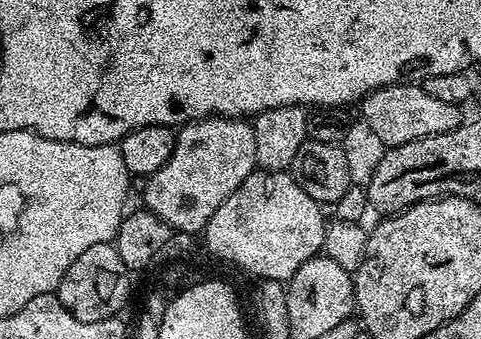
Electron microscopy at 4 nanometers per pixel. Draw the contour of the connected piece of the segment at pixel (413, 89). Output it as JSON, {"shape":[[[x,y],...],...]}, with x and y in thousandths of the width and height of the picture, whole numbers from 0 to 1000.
{"shape":[[[825,242],[821,254],[800,254],[788,265],[775,265],[753,292],[748,322],[753,322],[751,357],[761,360],[765,378],[790,407],[805,437],[848,425],[857,413],[881,401],[940,389],[965,360],[963,316],[890,283],[890,271],[881,271],[875,248],[850,242]]]}

